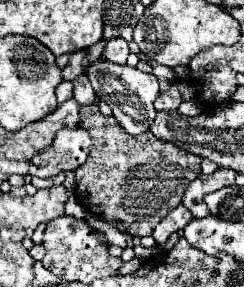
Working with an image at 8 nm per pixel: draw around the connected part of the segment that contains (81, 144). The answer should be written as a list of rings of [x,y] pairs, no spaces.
[[[64,126],[56,134],[52,146],[48,146],[30,160],[30,174],[48,178],[56,176],[58,172],[76,170],[80,164],[86,162],[90,146],[92,146],[92,136],[88,134],[88,130],[84,130],[82,126],[74,128]]]

